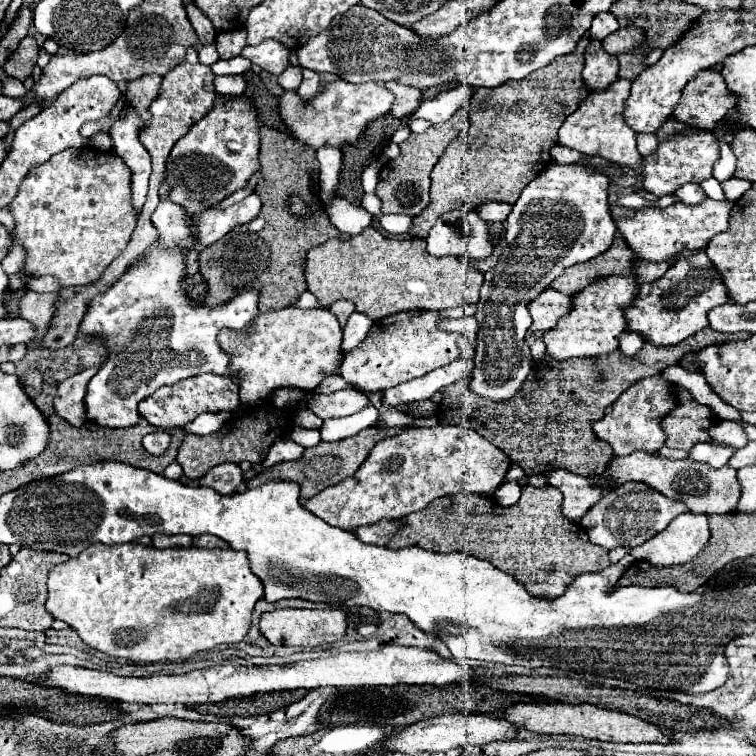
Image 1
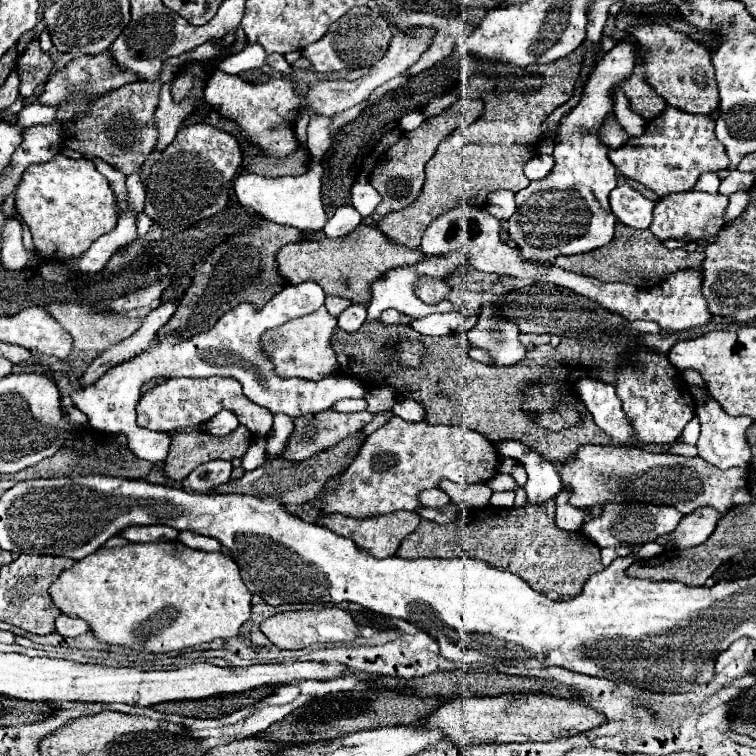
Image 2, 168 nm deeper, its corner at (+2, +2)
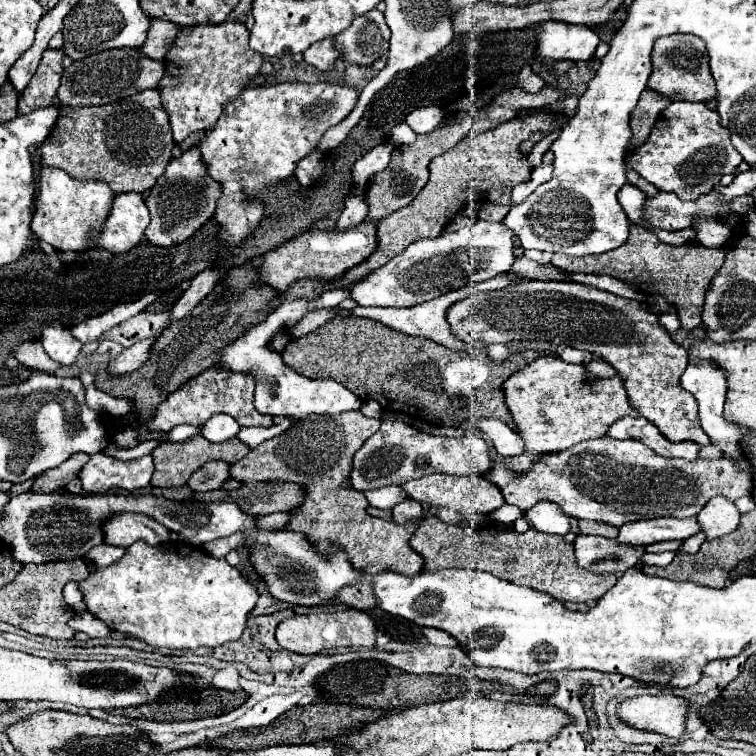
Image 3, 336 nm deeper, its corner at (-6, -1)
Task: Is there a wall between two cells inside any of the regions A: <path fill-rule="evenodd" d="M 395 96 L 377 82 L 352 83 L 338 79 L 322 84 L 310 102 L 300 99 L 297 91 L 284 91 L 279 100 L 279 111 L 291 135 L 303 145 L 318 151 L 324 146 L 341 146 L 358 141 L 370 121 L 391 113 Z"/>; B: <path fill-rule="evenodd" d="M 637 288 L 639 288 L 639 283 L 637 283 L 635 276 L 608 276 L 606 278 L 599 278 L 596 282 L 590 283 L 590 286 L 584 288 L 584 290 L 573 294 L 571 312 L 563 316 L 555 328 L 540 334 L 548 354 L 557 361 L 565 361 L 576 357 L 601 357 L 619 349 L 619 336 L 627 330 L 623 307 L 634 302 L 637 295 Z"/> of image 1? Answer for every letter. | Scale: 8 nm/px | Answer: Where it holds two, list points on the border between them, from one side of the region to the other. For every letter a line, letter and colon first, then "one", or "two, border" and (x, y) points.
A: one
B: one

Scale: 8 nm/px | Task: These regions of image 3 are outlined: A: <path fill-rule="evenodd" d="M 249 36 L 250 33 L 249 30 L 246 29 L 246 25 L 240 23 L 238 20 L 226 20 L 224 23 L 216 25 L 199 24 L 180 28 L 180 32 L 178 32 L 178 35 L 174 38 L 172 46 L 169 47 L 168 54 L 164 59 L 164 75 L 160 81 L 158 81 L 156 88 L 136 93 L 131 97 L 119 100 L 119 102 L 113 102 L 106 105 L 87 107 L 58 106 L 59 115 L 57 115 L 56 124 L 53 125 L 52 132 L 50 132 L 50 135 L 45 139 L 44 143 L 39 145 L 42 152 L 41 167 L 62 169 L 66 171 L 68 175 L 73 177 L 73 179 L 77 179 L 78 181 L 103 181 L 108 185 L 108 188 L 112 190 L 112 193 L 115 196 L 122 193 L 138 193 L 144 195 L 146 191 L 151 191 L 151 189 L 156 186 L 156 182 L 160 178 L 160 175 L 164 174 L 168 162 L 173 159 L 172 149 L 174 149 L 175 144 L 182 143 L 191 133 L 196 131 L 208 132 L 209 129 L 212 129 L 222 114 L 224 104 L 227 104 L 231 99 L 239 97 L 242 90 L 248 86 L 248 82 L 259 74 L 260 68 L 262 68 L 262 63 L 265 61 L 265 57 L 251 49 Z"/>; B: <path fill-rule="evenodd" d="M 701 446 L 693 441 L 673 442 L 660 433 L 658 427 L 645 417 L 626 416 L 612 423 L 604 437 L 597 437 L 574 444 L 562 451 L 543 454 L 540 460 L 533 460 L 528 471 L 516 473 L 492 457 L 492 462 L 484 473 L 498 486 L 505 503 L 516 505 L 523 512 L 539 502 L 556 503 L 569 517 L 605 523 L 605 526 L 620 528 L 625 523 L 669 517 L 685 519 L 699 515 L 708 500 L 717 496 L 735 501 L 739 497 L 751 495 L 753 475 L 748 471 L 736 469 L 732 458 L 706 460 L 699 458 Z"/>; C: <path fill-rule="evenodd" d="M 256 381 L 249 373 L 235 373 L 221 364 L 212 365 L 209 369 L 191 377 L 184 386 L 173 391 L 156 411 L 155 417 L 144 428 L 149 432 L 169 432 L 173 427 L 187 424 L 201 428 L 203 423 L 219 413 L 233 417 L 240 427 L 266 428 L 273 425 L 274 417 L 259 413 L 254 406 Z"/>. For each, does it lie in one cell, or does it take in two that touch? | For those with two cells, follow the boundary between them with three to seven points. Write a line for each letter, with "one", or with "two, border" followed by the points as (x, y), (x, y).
A: two, border (156, 88), (159, 93), (161, 107), (167, 114), (169, 127), (175, 143)
B: two, border (606, 434), (616, 439), (641, 440), (667, 457), (687, 460), (698, 458)
C: one

